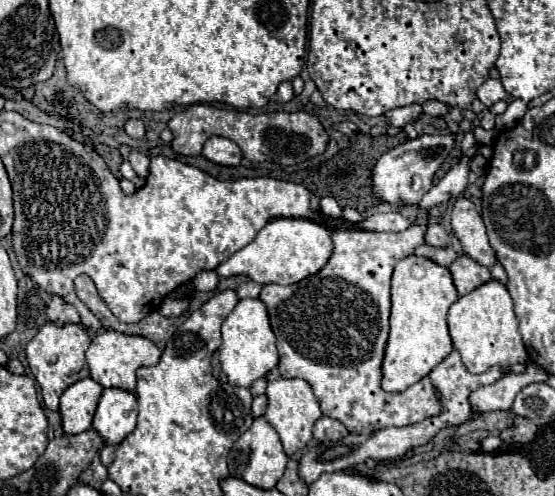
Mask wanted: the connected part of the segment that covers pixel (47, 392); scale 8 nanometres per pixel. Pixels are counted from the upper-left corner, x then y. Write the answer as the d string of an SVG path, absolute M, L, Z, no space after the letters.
M47 322L37 332L37 336L27 344L25 348L27 362L35 380L41 386L43 402L49 410L59 410L59 398L65 392L65 388L89 376L89 366L85 362L85 350L89 348L89 344L91 344L91 338L81 324L55 326L53 322Z

